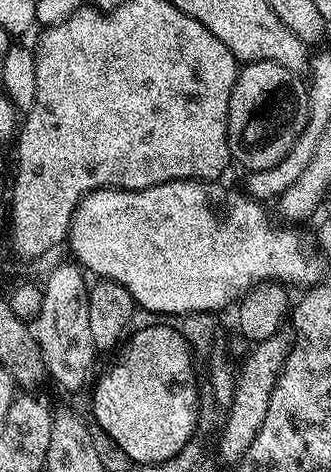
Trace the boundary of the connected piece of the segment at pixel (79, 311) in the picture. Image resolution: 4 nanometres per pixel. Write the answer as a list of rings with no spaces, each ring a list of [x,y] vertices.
[[[74,264],[71,265],[59,266],[50,273],[47,281],[45,280],[41,311],[30,322],[30,333],[37,339],[38,346],[41,347],[42,359],[46,363],[48,376],[54,379],[61,388],[67,391],[77,391],[88,381],[91,375],[97,350],[93,343],[93,335],[90,334],[87,293],[89,287],[83,279],[82,270]]]

